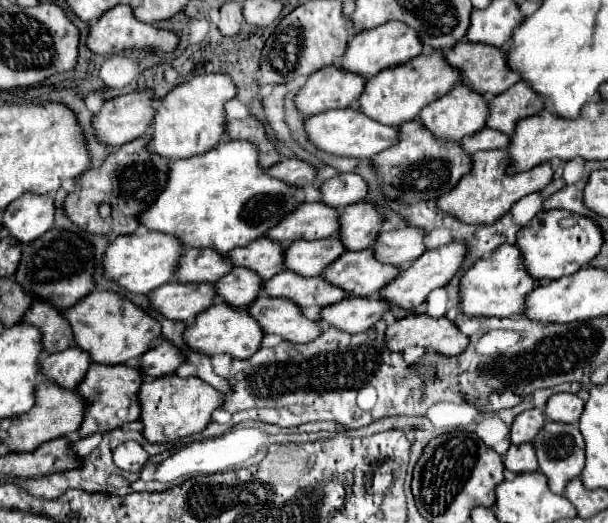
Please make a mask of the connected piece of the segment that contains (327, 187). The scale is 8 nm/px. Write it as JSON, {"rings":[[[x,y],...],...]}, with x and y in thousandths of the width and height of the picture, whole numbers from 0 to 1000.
{"rings":[[[582,329],[556,333],[546,344],[533,348],[526,382],[549,398],[569,398],[576,390],[595,386],[602,379],[602,344]]]}

